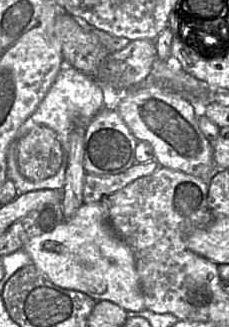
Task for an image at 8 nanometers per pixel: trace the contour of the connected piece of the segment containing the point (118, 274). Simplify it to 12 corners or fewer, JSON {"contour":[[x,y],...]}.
{"contour":[[102,201],[23,249],[55,285],[145,310]]}

